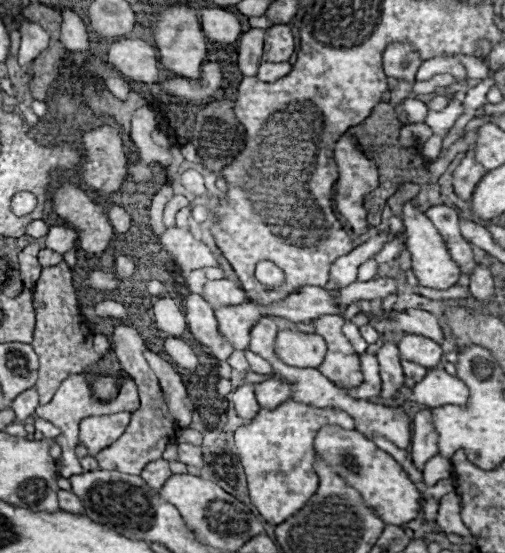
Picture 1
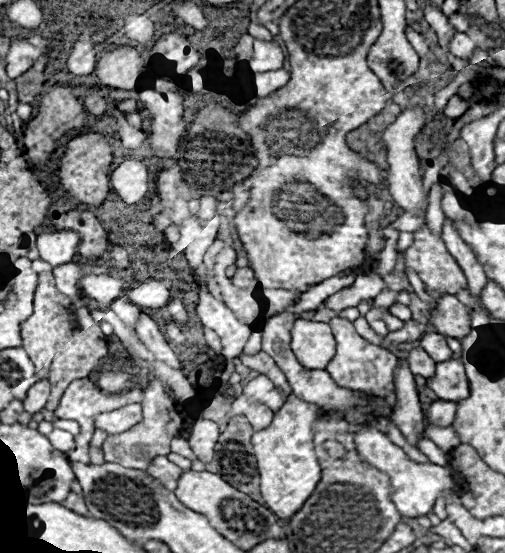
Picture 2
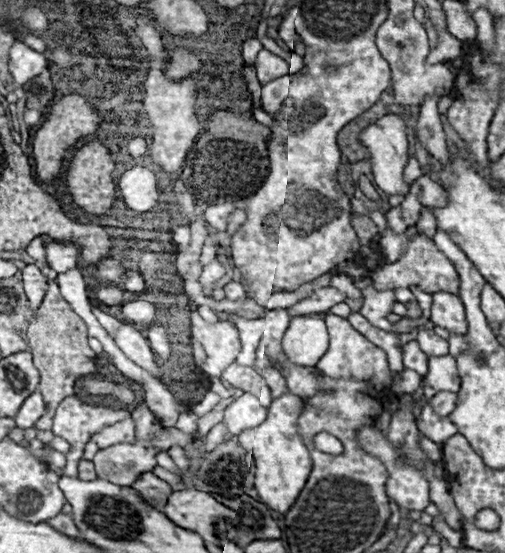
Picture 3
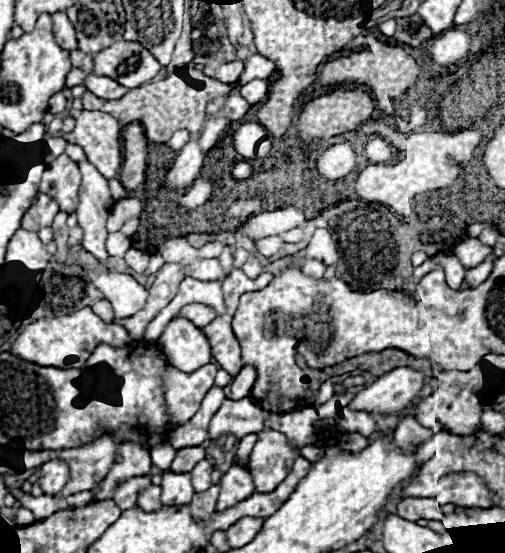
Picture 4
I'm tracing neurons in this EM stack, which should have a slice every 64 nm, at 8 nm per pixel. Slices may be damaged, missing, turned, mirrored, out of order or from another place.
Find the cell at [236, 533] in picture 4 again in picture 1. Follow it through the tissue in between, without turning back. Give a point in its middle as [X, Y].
[482, 288]

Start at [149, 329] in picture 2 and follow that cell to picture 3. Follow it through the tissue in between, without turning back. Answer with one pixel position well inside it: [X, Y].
[135, 345]

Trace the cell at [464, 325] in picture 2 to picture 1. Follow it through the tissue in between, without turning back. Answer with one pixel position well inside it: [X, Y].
[418, 322]

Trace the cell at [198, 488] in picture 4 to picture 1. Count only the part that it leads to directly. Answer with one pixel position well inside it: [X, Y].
[415, 348]

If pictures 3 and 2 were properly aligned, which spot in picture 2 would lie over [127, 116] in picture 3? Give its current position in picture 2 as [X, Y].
[120, 111]

